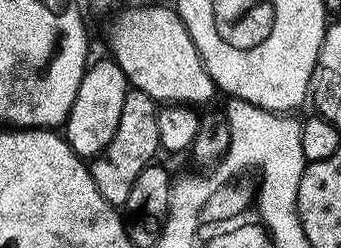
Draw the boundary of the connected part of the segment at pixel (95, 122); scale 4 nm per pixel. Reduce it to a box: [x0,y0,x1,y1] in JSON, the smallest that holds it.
[63,62,131,160]

